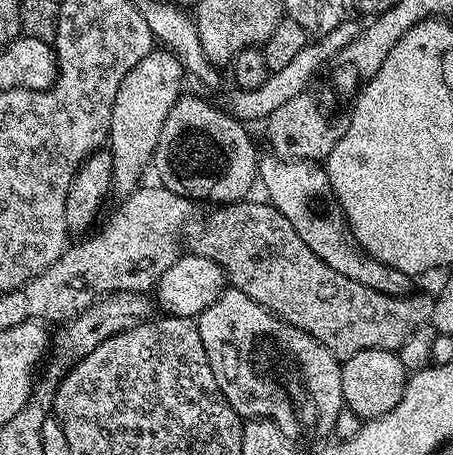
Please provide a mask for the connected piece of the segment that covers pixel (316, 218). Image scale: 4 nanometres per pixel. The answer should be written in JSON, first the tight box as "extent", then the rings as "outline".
{"extent":[258,154,413,296],"outline":[[[274,154],[264,155],[259,162],[258,179],[261,188],[267,191],[266,199],[285,218],[289,218],[289,226],[301,234],[301,242],[321,258],[337,274],[345,274],[353,282],[361,282],[361,286],[369,286],[369,290],[377,290],[377,294],[389,294],[390,296],[412,295],[413,278],[397,266],[389,266],[377,262],[357,241],[351,228],[347,225],[347,219],[343,208],[339,205],[339,199],[333,194],[333,186],[327,177],[326,167],[322,163],[310,160],[281,160]]]}

